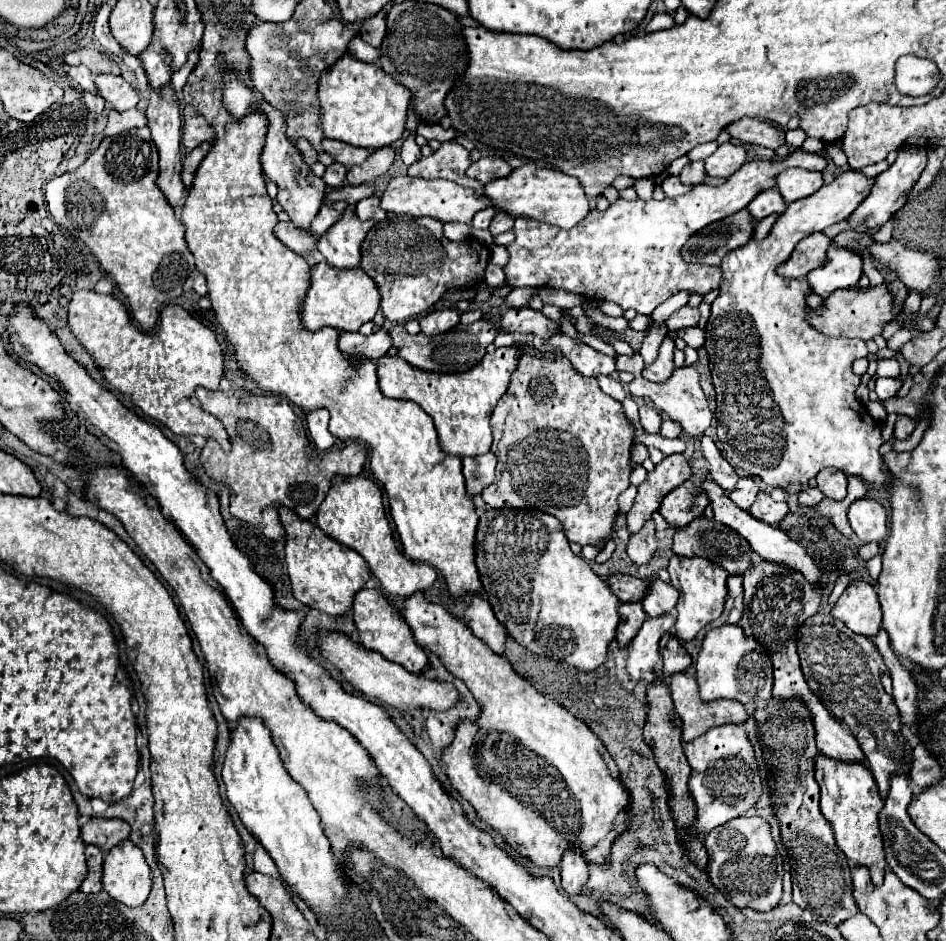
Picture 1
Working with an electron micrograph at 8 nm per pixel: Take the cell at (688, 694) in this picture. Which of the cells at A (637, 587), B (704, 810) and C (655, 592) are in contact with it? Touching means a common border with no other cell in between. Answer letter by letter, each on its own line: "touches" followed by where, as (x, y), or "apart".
A: apart
B: touches (710, 728)
C: apart

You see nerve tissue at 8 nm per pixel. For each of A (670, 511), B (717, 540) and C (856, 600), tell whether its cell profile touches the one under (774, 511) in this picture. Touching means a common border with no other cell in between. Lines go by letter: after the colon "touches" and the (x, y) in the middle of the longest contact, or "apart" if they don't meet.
A: apart
B: apart
C: apart

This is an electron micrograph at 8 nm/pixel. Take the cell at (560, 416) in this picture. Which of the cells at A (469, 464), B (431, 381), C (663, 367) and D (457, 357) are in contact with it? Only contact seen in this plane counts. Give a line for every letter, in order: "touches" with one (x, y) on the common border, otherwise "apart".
A: touches (494, 471)
B: touches (509, 383)
C: apart
D: apart

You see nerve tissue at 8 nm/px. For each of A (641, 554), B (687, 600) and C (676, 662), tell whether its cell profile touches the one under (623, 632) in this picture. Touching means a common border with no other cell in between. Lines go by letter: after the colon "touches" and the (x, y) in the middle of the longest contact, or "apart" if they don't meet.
A: apart
B: apart
C: apart

